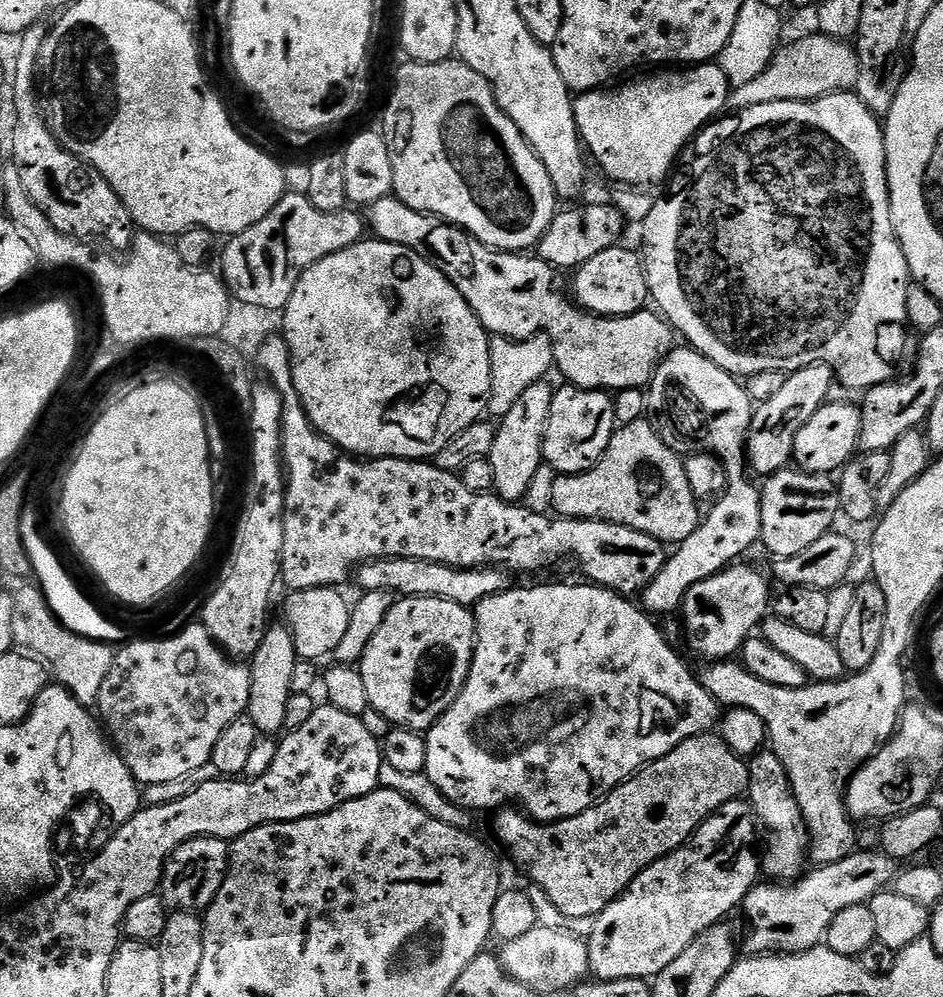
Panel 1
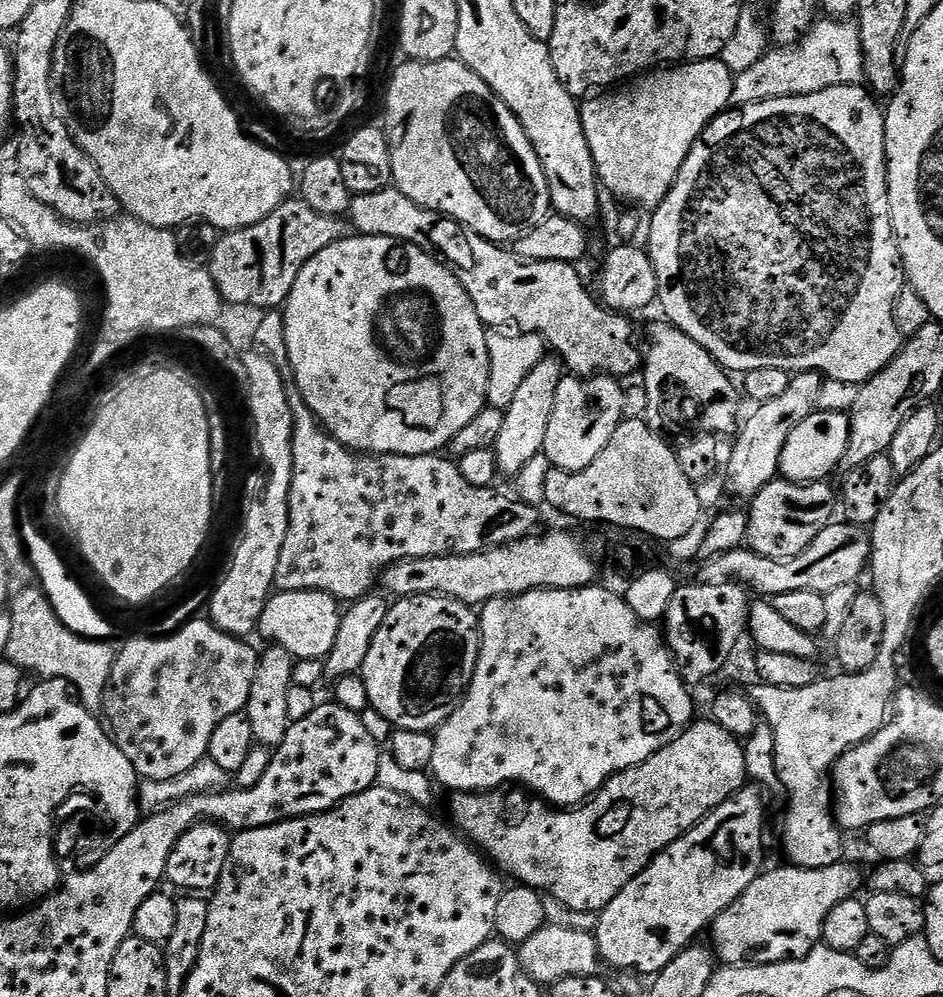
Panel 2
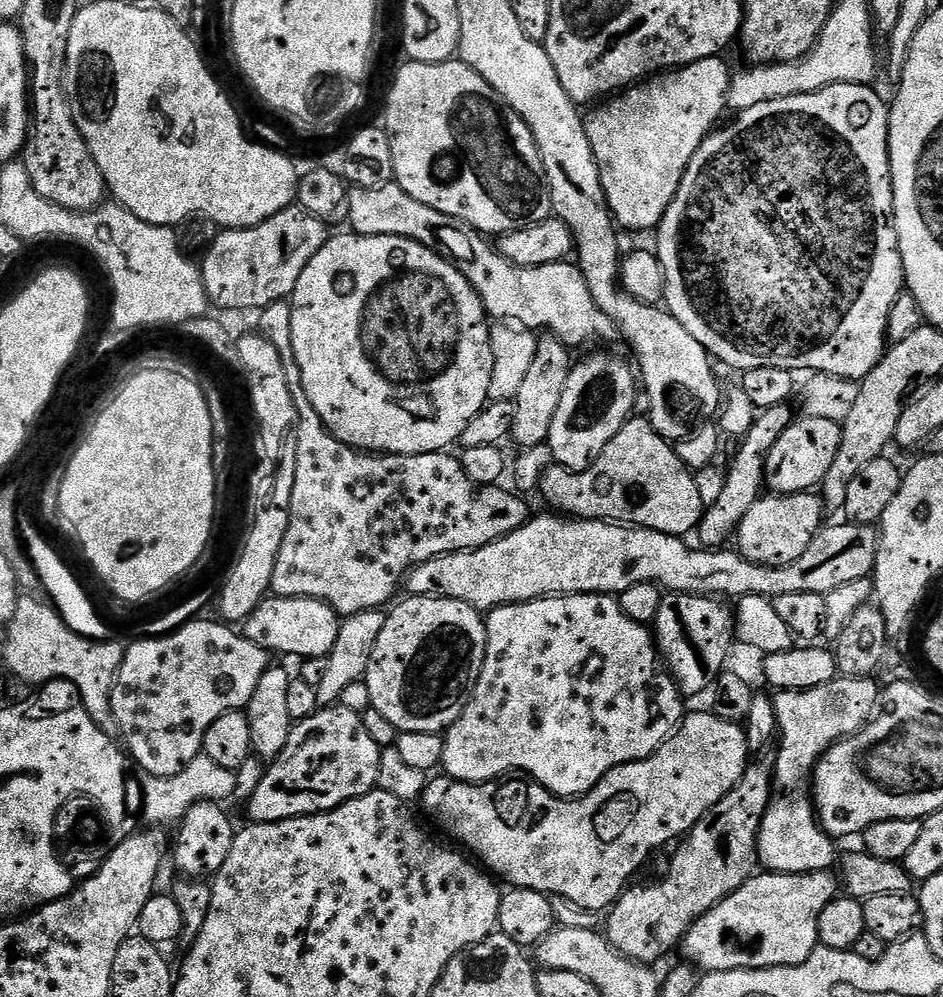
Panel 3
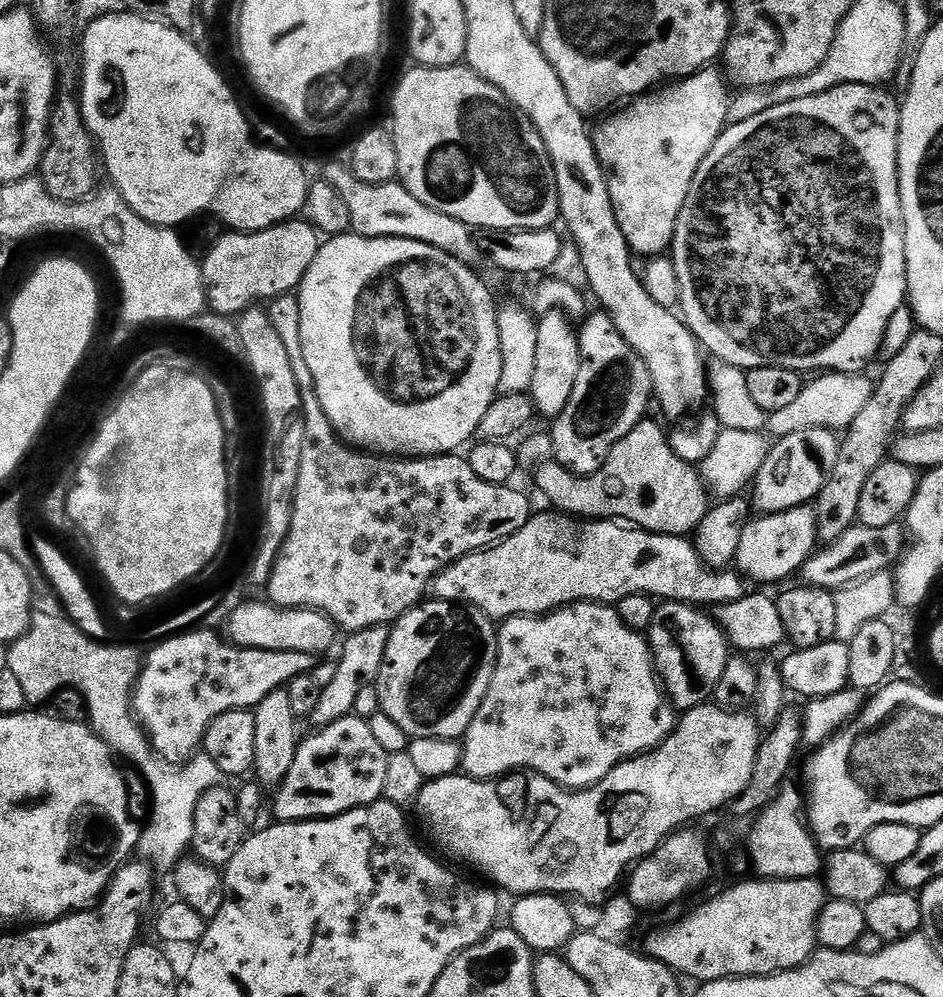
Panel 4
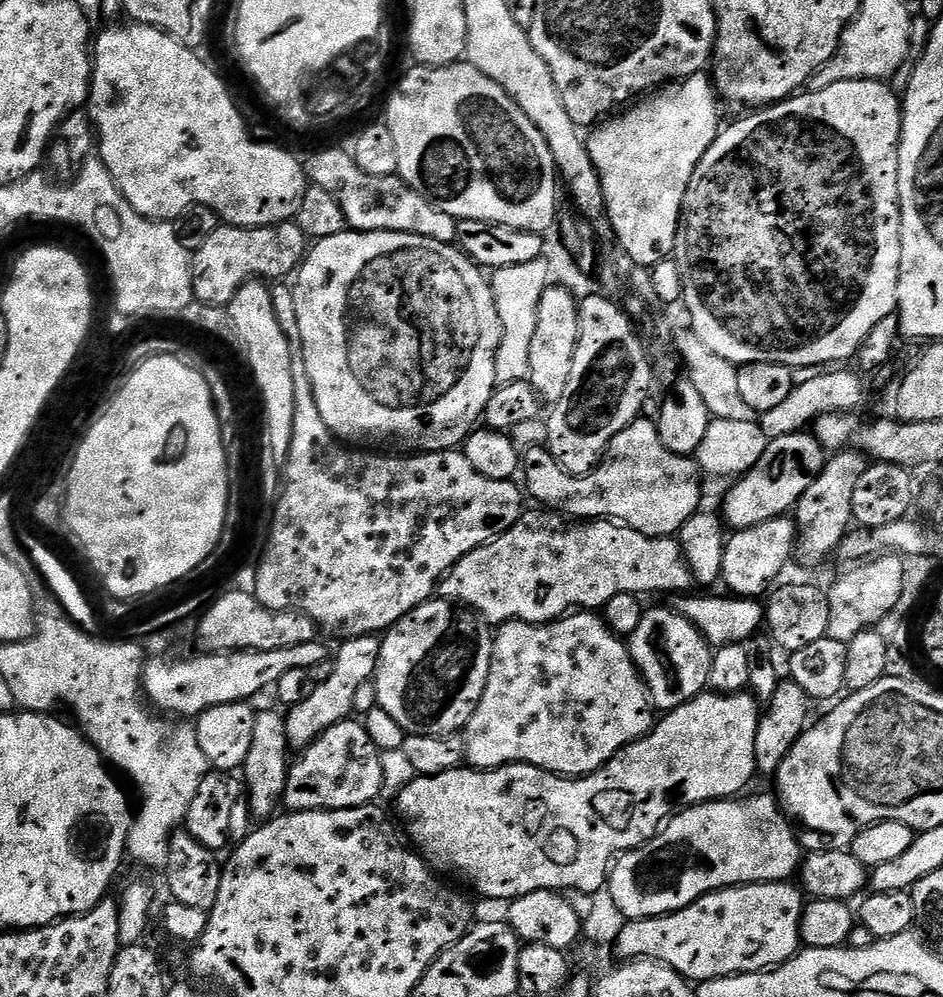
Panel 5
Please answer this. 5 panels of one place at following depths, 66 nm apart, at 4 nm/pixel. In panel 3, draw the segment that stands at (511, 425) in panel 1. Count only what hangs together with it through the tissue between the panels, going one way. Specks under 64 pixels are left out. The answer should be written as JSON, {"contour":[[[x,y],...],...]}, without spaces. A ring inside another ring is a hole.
{"contour":[[[544,334],[537,339],[534,362],[530,362],[530,371],[527,372],[526,378],[522,378],[522,386],[518,386],[518,394],[514,398],[516,413],[510,436],[513,441],[516,439],[520,443],[521,449],[533,448],[534,445],[547,441],[550,426],[554,422],[554,414],[558,414],[558,402],[562,402],[562,390],[566,390],[566,382],[574,367],[572,356],[570,349],[554,335]]]}

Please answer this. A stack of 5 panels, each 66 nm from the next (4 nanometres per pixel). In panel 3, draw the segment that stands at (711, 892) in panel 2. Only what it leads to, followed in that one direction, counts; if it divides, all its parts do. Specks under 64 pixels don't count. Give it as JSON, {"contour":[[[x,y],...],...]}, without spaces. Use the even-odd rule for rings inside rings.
{"contour":[[[771,759],[749,763],[744,776],[723,798],[692,827],[691,832],[683,837],[680,849],[672,856],[672,865],[668,873],[657,884],[644,884],[641,888],[629,887],[624,895],[612,905],[606,916],[606,935],[609,944],[630,960],[639,960],[642,964],[655,965],[655,960],[663,958],[667,952],[681,947],[684,936],[693,923],[702,918],[718,902],[722,902],[734,890],[738,890],[751,876],[758,872],[758,853],[756,843],[766,814],[772,801],[772,781],[774,764]]]}

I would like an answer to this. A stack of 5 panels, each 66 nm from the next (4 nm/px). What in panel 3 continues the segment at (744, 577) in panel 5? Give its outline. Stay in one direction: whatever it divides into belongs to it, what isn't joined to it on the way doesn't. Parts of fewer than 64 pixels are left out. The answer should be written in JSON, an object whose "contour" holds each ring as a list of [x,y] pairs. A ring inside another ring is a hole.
{"contour":[[[815,491],[795,492],[792,496],[765,495],[756,500],[750,510],[746,510],[746,518],[742,518],[736,530],[735,547],[750,562],[781,568],[806,554],[806,546],[810,546],[825,523],[824,512],[826,513],[826,505]]]}

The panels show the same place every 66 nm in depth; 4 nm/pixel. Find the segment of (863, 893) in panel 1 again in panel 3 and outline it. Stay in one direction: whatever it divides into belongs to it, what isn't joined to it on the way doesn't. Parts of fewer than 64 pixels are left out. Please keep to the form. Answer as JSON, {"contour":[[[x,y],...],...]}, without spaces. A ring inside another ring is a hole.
{"contour":[[[761,871],[751,876],[734,894],[714,906],[692,924],[682,941],[682,953],[691,967],[701,973],[733,972],[743,968],[797,968],[820,944],[818,918],[831,900],[837,899],[838,880],[831,871],[782,874]]]}

